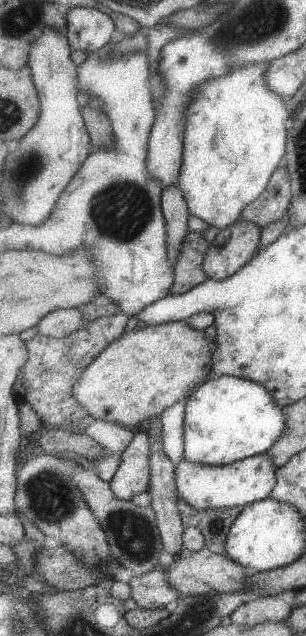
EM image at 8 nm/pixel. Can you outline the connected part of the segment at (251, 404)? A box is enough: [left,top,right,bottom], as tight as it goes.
[185,375,286,465]

